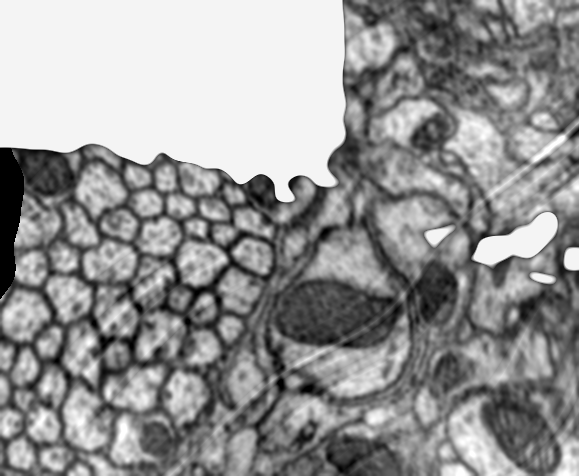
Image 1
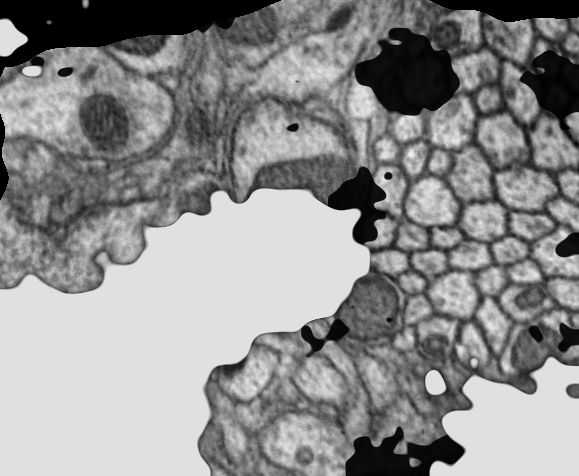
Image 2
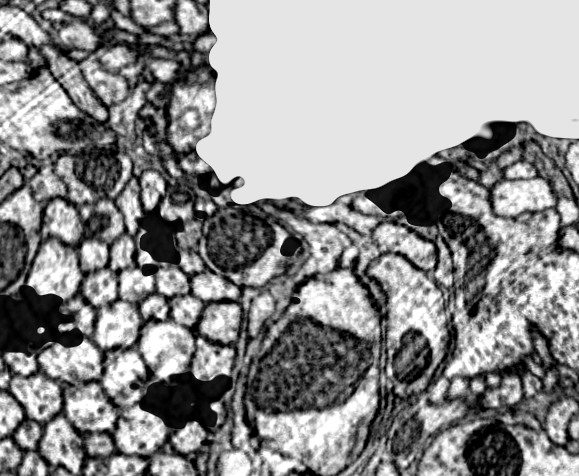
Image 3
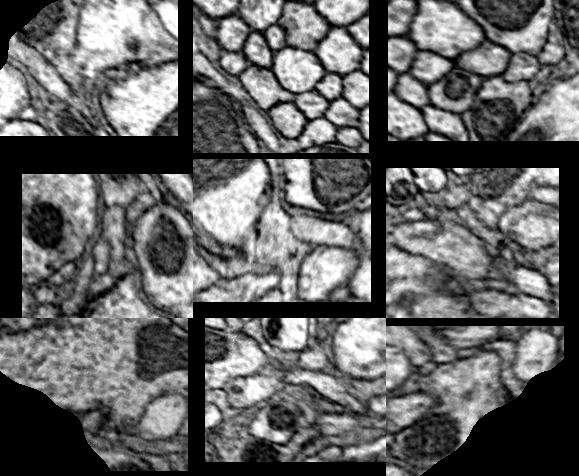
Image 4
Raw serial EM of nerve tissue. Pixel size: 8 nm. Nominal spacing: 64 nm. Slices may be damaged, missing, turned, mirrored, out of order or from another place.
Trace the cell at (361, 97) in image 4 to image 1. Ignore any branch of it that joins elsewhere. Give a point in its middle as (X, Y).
(179, 208)

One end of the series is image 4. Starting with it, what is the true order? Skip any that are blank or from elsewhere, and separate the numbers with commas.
4, 2, 3, 1

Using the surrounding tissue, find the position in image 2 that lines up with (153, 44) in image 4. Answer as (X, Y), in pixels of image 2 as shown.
(325, 103)

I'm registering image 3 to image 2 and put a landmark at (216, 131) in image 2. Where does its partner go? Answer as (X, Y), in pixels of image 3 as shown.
(384, 442)

